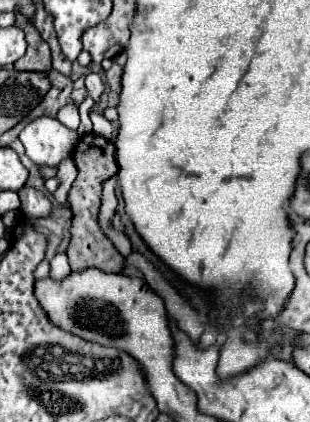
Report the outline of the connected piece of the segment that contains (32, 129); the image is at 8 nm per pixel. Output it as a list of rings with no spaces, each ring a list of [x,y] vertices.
[[[38,117],[24,127],[20,141],[26,149],[26,157],[34,165],[58,167],[64,157],[72,153],[78,133],[64,127],[58,119]]]

